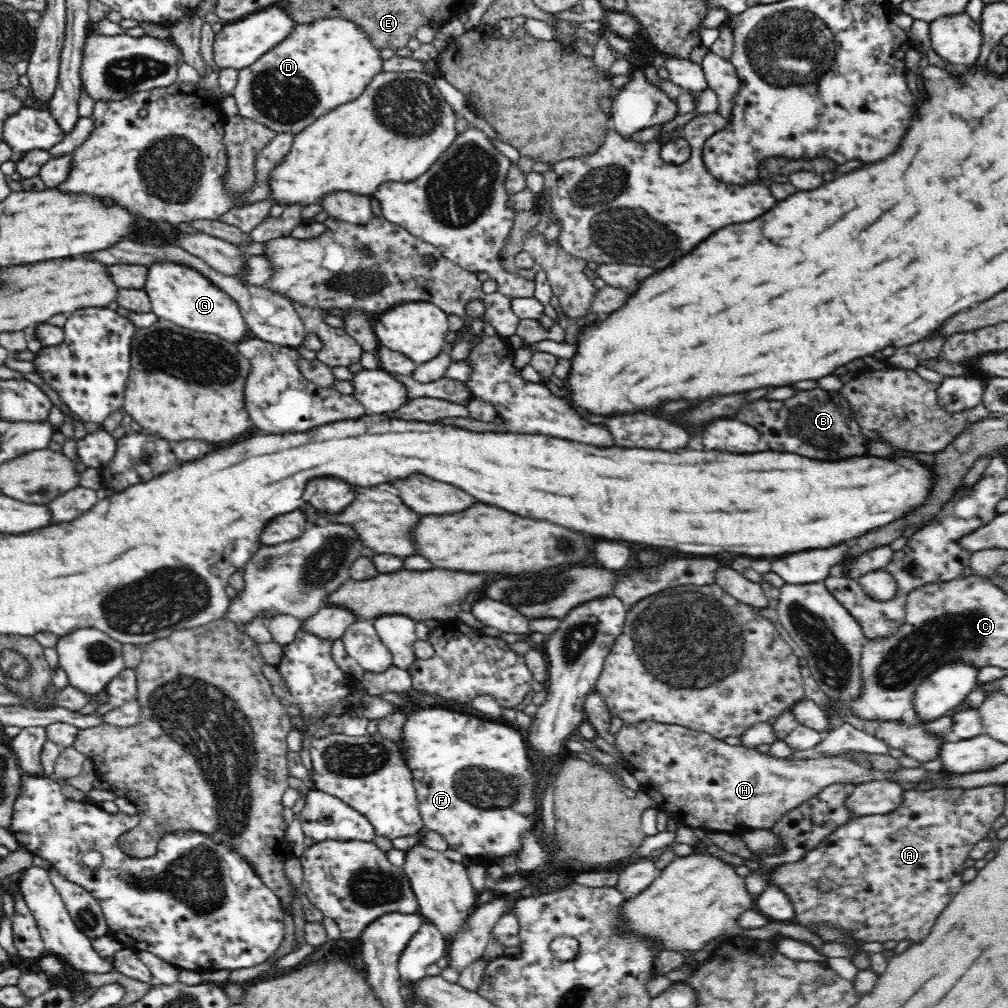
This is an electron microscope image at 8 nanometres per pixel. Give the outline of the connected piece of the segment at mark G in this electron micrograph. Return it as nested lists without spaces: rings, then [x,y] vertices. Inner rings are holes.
[[[156,261],[146,269],[144,290],[150,299],[150,312],[156,317],[188,330],[216,334],[230,342],[244,341],[251,336],[236,301],[195,268],[177,262]]]

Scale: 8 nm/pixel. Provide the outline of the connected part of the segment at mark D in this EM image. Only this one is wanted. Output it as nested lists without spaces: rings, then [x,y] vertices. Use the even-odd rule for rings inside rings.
[[[341,18],[318,19],[296,24],[292,36],[260,56],[255,64],[241,69],[232,95],[238,105],[238,115],[262,124],[276,134],[296,136],[320,116],[336,106],[342,106],[360,96],[370,82],[383,71],[379,50],[374,48],[366,33],[354,21]]]

